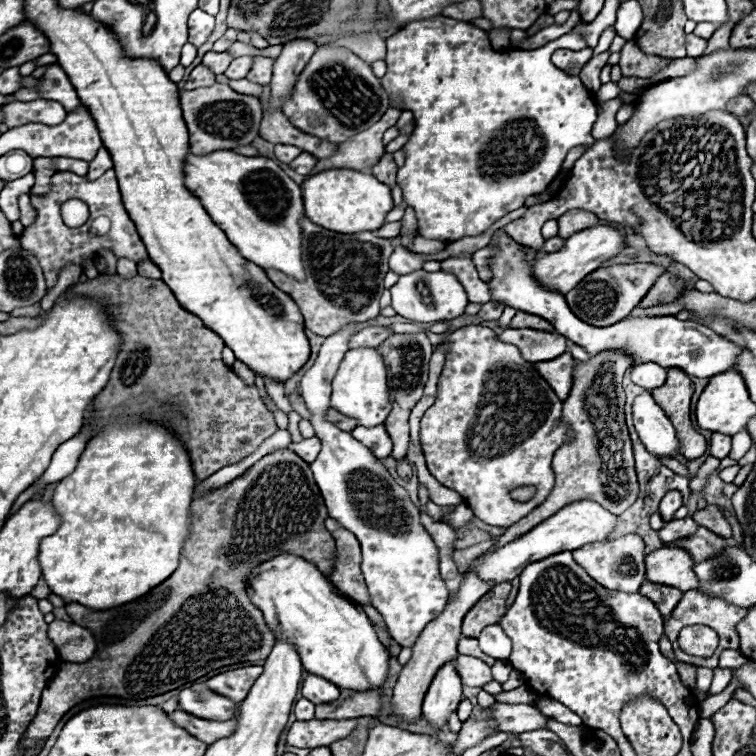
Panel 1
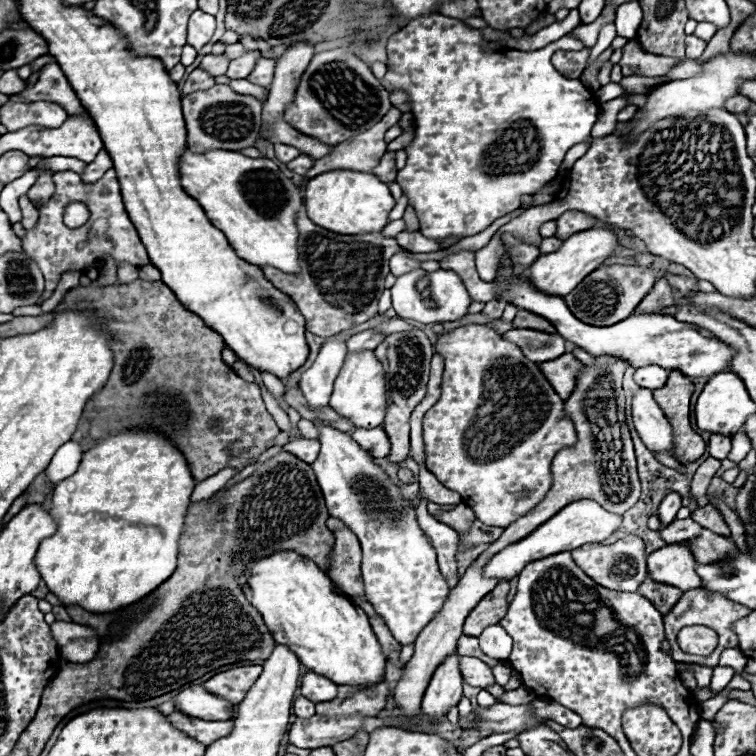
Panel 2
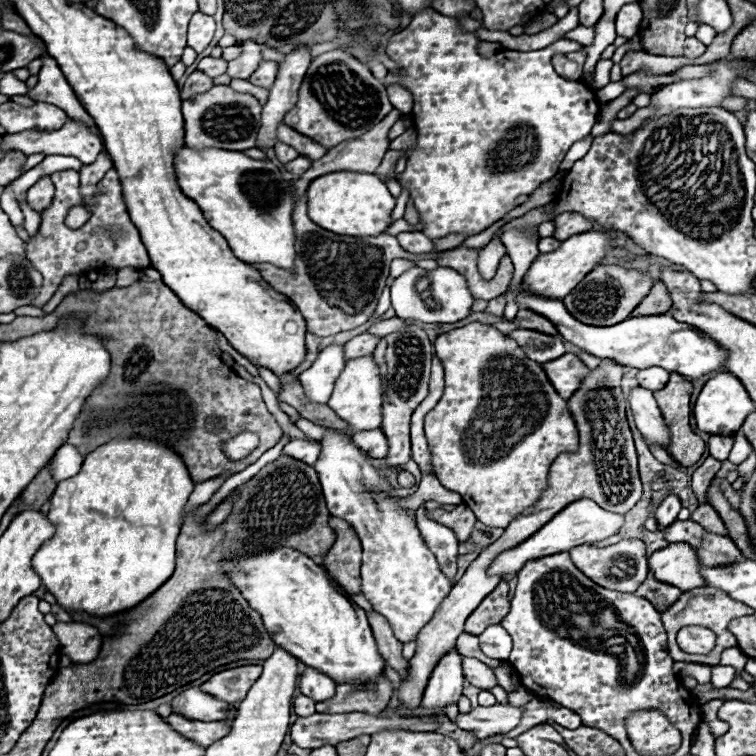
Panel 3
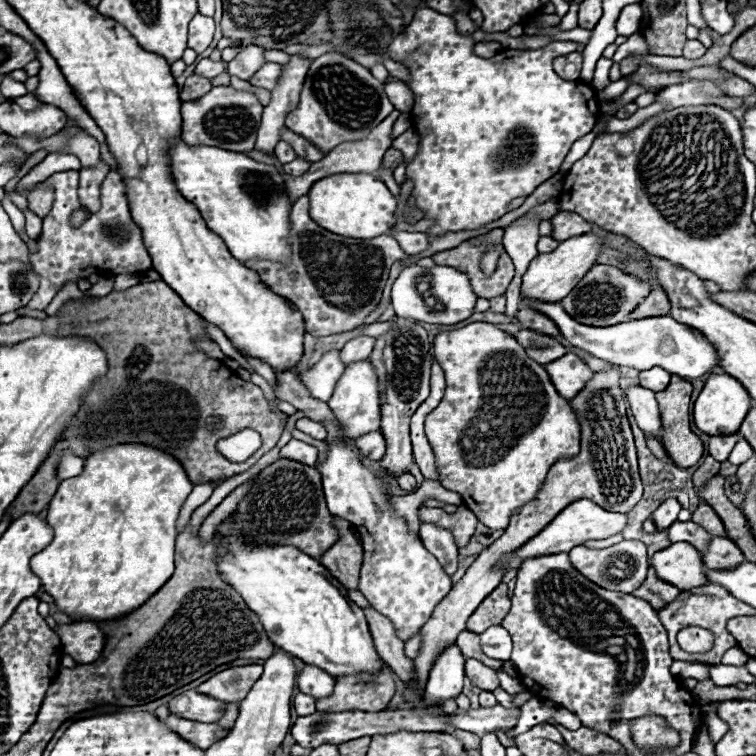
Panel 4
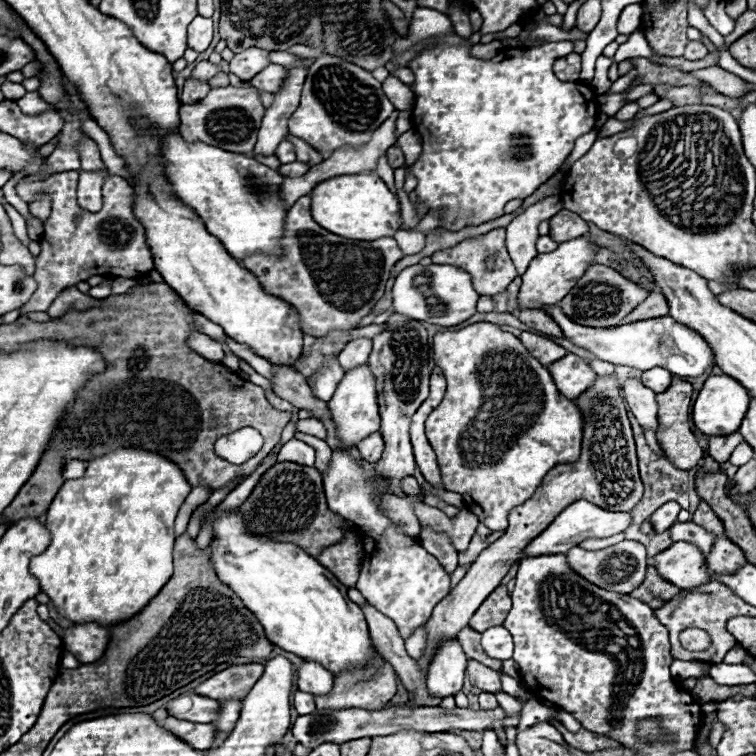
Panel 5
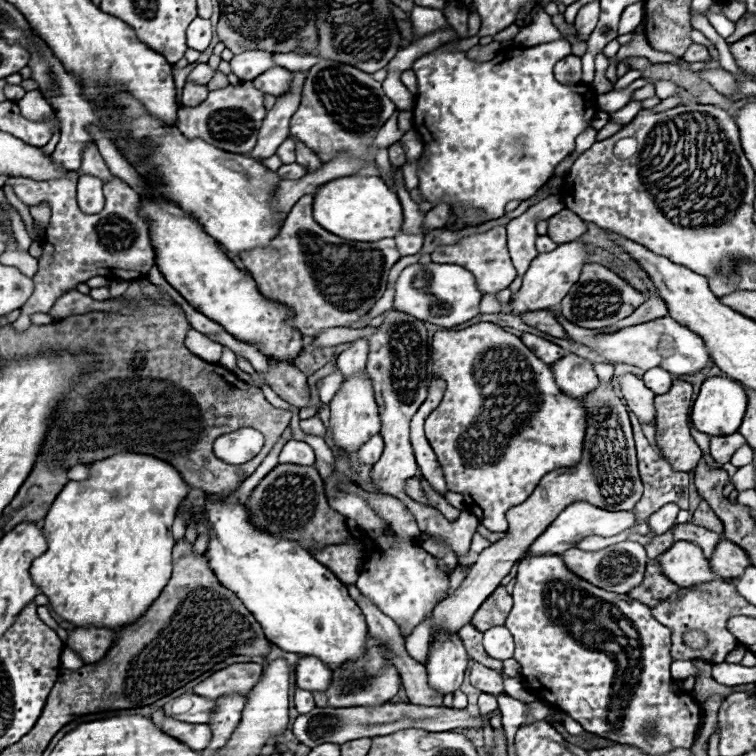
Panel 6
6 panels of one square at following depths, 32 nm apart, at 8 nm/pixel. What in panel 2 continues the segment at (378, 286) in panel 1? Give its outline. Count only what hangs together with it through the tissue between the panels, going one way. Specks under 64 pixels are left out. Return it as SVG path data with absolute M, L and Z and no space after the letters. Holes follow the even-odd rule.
M302 206L302 210L298 212L298 232L300 232L300 268L302 268L302 274L300 274L300 276L290 276L290 274L284 274L284 272L280 272L280 270L276 270L276 268L270 268L270 266L266 266L266 268L262 268L262 270L264 270L264 276L266 276L280 292L288 294L288 296L296 302L296 306L300 308L300 312L302 312L304 318L306 318L306 328L308 328L312 334L316 334L316 336L328 338L328 336L332 336L332 334L338 334L340 330L348 330L348 328L352 328L352 326L356 326L356 324L362 324L362 322L374 318L374 316L378 314L378 300L380 300L380 296L382 296L382 292L384 292L384 278L386 278L388 272L390 272L388 262L390 262L390 258L398 252L396 238L386 238L386 236L380 236L380 234L354 234L354 236L346 236L346 234L336 234L336 232L324 230L324 228L316 226L314 222L310 222L310 218L308 218L306 212L304 212L304 206Z

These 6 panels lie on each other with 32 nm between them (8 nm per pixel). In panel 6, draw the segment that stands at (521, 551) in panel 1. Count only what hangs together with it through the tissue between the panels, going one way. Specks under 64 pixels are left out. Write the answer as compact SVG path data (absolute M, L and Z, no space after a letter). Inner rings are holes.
M574 502L566 510L562 510L560 516L530 544L528 552L536 554L536 556L538 554L558 554L558 552L562 554L568 548L572 548L574 544L578 544L580 540L584 540L586 536L602 536L602 538L616 536L616 534L632 528L634 522L636 522L634 512L608 512L608 510L596 508L588 502Z

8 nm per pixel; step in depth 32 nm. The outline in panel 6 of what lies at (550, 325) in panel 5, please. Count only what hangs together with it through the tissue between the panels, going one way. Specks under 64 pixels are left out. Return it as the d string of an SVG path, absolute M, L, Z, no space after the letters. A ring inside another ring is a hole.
M542 310L542 312L524 312L520 314L522 322L526 322L528 326L540 330L540 332L546 332L550 336L556 336L556 338L564 338L566 332L564 328L558 324L556 316L550 312L550 310Z

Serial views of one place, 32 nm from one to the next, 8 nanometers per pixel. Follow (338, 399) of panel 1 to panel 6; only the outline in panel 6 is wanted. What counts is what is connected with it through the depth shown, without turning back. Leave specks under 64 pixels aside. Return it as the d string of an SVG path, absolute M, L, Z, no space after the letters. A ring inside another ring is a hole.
M366 370L358 372L356 376L346 378L342 382L342 388L338 390L338 394L334 396L334 400L328 406L332 412L330 424L332 424L334 440L344 454L356 452L370 436L380 432L380 418L378 418L378 408L376 408L376 400L374 400L372 380L368 378Z

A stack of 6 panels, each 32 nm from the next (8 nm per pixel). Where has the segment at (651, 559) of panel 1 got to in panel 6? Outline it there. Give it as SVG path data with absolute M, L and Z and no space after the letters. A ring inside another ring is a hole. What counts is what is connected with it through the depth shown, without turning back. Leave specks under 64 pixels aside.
M674 542L674 546L662 552L656 562L662 574L680 588L692 588L692 584L702 584L716 576L702 550L690 542Z

